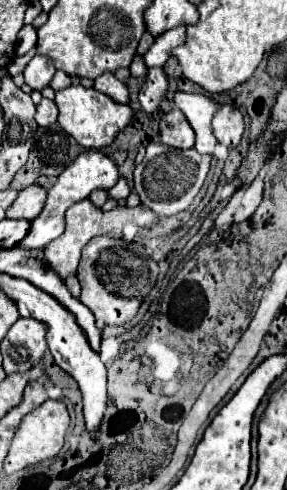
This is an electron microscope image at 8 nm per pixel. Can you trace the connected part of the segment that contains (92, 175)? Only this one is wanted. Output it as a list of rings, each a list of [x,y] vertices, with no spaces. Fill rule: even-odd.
[[[87,150],[81,156],[77,156],[77,160],[73,164],[69,164],[69,168],[65,168],[55,186],[47,192],[47,204],[41,210],[41,214],[31,222],[31,230],[29,236],[25,236],[25,240],[19,244],[21,248],[45,248],[49,242],[53,242],[55,238],[59,238],[65,232],[65,212],[69,206],[73,206],[75,202],[81,202],[85,198],[89,198],[89,194],[93,190],[109,190],[117,184],[119,180],[119,172],[117,172],[117,164],[107,158],[103,152],[99,150]]]

